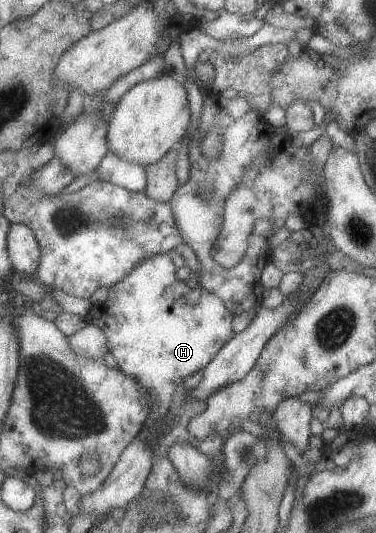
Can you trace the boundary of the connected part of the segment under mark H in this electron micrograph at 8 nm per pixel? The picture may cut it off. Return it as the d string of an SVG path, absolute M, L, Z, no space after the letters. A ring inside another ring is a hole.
M168 254L143 260L125 280L108 289L105 304L92 306L86 317L89 324L95 324L107 334L118 367L151 394L151 413L141 434L145 434L155 456L169 457L171 448L183 442L214 458L224 452L225 439L213 434L207 440L199 440L190 431L191 419L205 412L207 401L191 398L192 390L187 388L185 380L197 370L207 368L235 338L234 312L214 292L189 288L187 282L179 280L178 269ZM159 418L169 420L167 434L155 432Z

